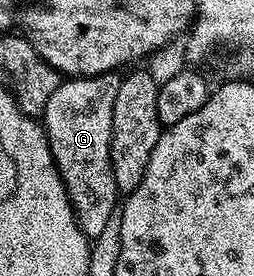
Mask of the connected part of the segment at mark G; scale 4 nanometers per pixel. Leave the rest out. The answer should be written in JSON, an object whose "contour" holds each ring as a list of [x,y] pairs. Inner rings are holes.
{"contour":[[[117,72],[95,77],[71,77],[48,99],[40,121],[52,151],[58,173],[74,208],[78,226],[93,239],[104,231],[105,224],[120,205],[116,175],[112,175],[110,144],[112,143],[112,111],[122,77]],[[119,200],[119,201],[118,201]],[[115,208],[115,209],[114,209]]]}

